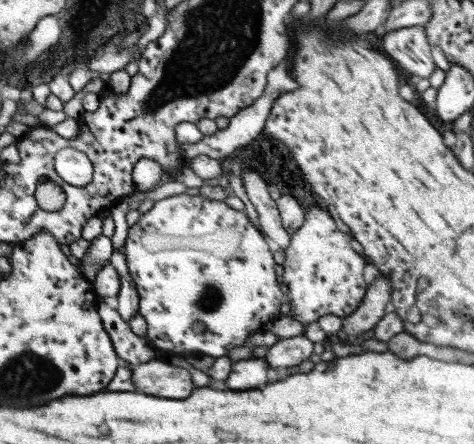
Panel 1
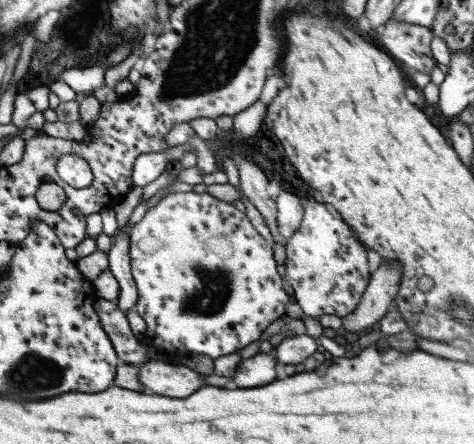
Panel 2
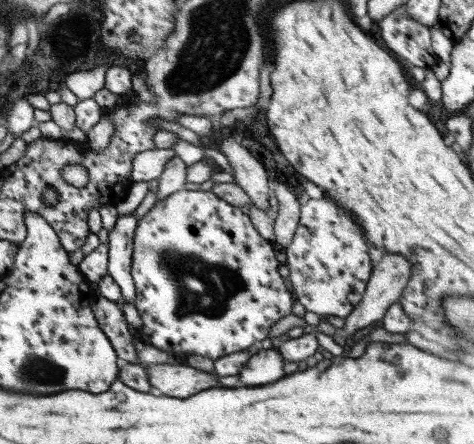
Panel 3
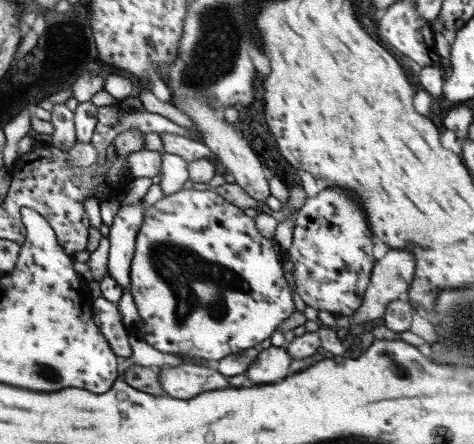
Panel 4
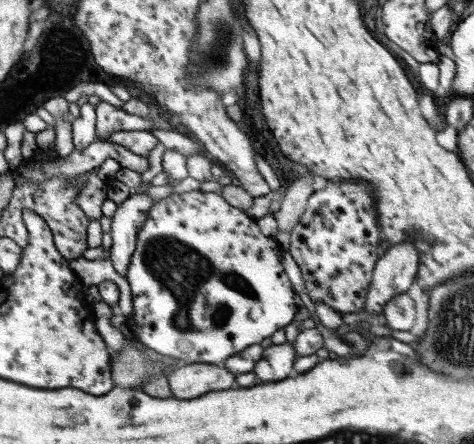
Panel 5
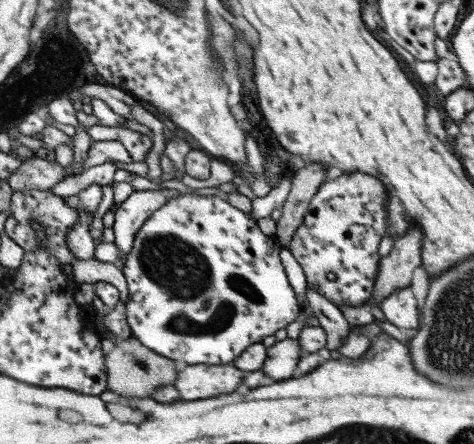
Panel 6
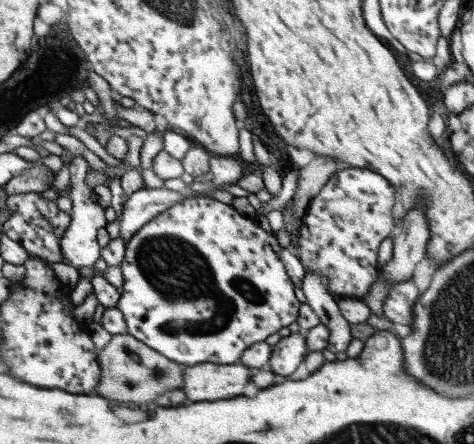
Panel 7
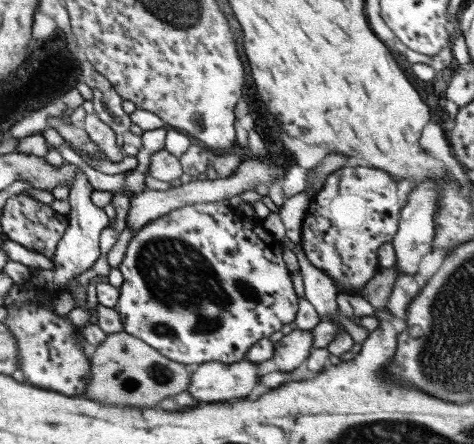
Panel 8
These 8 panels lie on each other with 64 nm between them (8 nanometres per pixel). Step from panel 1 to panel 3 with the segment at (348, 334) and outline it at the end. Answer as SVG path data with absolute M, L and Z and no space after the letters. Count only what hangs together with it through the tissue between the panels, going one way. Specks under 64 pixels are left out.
M384 254L381 261L371 269L360 301L351 309L351 312L344 317L344 331L350 335L356 330L365 328L365 326L381 320L387 308L400 298L401 291L403 287L405 287L405 283L409 281L410 276L411 264L407 263L405 258L398 255Z

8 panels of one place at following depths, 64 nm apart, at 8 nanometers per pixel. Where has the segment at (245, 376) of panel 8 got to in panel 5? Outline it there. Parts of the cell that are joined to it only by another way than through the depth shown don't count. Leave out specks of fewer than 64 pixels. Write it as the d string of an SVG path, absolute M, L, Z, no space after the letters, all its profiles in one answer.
M193 363L169 371L167 384L172 397L189 400L209 390L229 390L235 381L235 374L217 364Z

